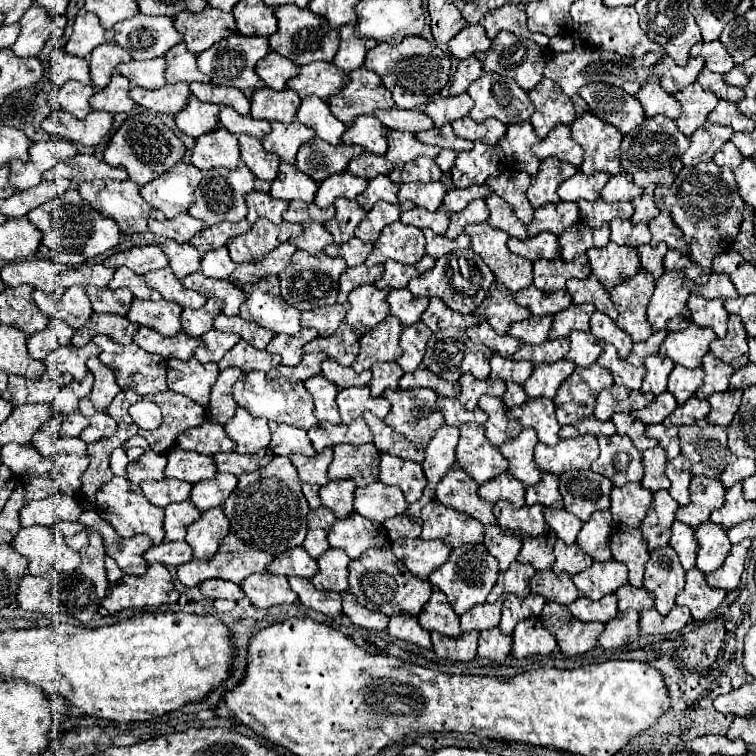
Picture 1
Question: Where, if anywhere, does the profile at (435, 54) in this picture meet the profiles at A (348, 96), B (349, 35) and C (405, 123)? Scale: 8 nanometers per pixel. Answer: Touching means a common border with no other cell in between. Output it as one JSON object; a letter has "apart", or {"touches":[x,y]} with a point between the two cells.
{"A":{"touches":[383,82]},"B":{"touches":[366,53]},"C":{"touches":[408,109]}}

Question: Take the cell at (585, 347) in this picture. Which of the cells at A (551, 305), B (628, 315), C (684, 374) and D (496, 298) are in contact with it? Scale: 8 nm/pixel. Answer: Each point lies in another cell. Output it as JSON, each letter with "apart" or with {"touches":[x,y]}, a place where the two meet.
{"A":"apart","B":"apart","C":"apart","D":"apart"}

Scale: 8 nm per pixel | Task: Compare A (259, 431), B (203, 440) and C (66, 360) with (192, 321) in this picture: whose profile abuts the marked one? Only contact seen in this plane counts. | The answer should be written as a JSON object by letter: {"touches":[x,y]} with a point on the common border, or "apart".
{"A":"apart","B":"apart","C":"apart"}

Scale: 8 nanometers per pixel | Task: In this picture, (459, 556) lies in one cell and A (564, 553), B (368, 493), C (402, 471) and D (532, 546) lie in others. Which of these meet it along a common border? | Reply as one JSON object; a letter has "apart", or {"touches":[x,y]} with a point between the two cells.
{"A":"apart","B":"apart","C":"apart","D":"apart"}

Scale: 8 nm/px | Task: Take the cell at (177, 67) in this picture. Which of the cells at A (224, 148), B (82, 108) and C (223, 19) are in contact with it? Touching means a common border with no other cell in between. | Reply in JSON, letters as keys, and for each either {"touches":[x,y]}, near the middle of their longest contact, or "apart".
{"A":"apart","B":"apart","C":{"touches":[188,48]}}

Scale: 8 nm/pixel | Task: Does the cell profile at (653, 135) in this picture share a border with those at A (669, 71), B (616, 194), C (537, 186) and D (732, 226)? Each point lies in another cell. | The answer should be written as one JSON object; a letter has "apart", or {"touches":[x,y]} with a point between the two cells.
{"A":"apart","B":{"touches":[632,180]},"C":"apart","D":{"touches":[671,183]}}

